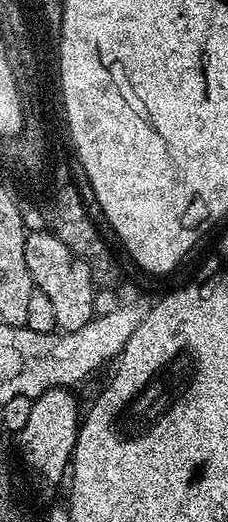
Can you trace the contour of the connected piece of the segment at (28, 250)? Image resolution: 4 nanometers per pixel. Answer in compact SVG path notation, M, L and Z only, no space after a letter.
M35 230L24 242L24 265L29 268L34 287L49 297L57 318L56 329L66 333L81 330L96 315L95 293L97 285L91 279L91 271L86 262L79 259L52 232Z

